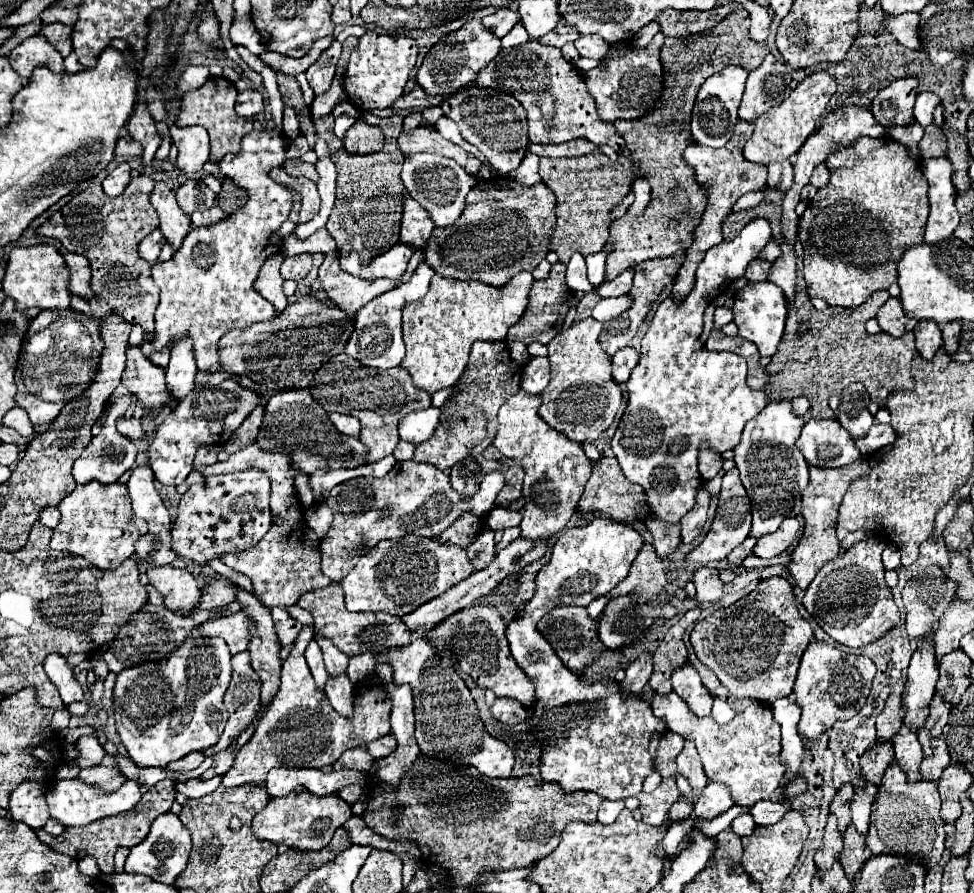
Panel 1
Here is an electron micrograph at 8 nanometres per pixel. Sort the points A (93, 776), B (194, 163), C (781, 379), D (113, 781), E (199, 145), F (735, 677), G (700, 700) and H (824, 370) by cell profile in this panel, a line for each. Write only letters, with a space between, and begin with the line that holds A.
A D
B E
C H
F
G

